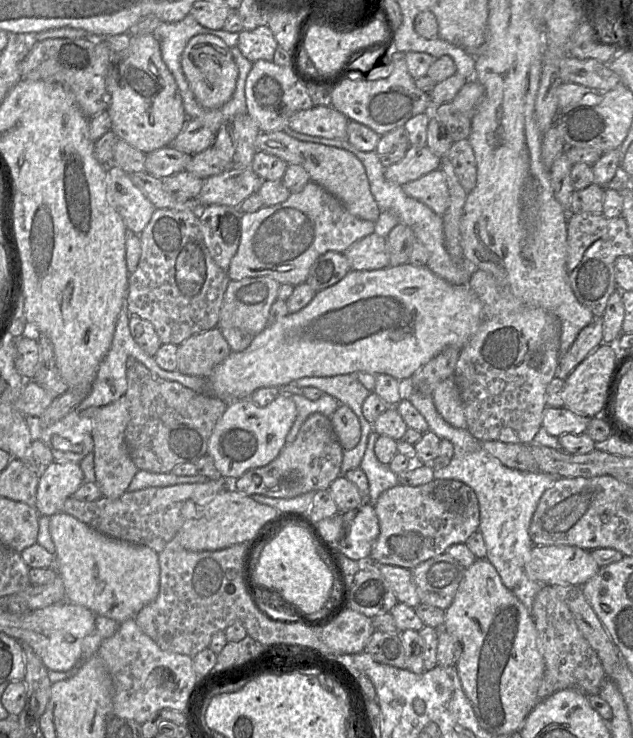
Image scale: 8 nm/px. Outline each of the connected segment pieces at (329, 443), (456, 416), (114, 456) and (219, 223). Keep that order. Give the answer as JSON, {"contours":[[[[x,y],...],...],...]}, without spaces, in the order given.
{"contours":[[[[313,413],[302,424],[294,442],[286,444],[274,460],[263,467],[248,470],[232,481],[231,486],[245,495],[259,494],[271,498],[293,498],[328,489],[340,475],[343,452],[330,417]]],[[[454,376],[439,383],[431,397],[437,412],[447,423],[456,428],[467,429],[463,403]]],[[[124,394],[115,402],[101,407],[90,407],[81,412],[82,417],[93,421],[92,438],[94,441],[94,467],[96,484],[102,497],[119,498],[125,491],[138,471],[130,457],[125,442],[125,431],[129,422],[129,400]]],[[[210,205],[198,211],[200,230],[205,246],[215,263],[227,271],[241,239],[239,207]]]]}

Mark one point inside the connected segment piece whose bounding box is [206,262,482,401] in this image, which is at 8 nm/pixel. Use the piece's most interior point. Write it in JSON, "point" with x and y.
{"point":[393,320]}

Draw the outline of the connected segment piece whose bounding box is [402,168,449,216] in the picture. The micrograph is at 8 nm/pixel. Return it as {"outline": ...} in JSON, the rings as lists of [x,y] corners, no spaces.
{"outline":[[[441,168],[402,185],[402,188],[406,195],[424,203],[440,216],[448,208],[449,191]]]}

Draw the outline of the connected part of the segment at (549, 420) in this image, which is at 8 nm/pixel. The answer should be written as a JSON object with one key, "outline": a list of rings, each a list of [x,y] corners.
{"outline":[[[546,407],[542,426],[550,435],[559,437],[568,433],[585,433],[590,420],[591,418],[578,415],[565,407]]]}

